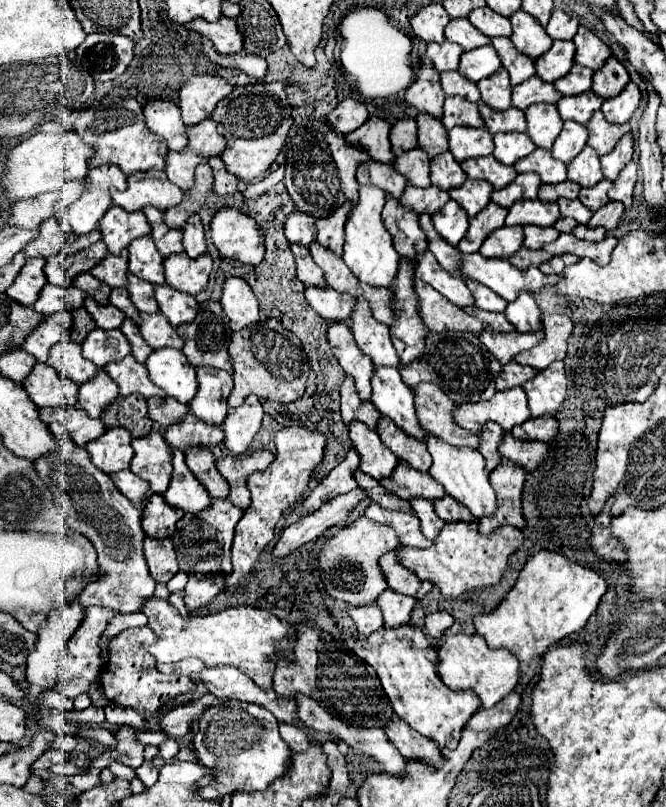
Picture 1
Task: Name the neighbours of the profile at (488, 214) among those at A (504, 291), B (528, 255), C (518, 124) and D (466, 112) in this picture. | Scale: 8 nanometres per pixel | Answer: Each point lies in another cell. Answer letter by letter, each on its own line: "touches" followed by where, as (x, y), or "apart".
A: touches (470, 253)
B: apart
C: apart
D: apart

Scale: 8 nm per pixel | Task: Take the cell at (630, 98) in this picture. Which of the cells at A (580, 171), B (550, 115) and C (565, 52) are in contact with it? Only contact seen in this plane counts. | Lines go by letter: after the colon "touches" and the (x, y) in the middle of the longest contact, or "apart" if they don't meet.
A: apart
B: apart
C: apart

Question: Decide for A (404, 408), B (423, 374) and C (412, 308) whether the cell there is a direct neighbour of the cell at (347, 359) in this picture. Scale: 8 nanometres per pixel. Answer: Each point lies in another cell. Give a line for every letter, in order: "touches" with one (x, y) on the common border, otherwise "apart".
A: touches (371, 384)
B: apart
C: apart

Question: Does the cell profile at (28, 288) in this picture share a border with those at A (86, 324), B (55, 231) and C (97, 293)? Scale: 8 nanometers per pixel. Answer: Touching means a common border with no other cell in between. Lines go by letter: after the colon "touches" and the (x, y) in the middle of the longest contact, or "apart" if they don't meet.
A: apart
B: touches (37, 256)
C: apart

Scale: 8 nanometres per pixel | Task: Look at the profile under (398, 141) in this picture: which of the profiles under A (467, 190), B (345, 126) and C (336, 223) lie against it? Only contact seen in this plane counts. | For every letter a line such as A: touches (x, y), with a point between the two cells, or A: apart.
A: apart
B: apart
C: apart

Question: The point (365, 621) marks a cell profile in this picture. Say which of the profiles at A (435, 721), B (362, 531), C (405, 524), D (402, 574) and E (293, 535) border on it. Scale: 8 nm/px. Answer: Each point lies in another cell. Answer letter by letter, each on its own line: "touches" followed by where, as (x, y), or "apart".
A: touches (373, 632)
B: touches (363, 605)
C: apart
D: apart
E: apart

